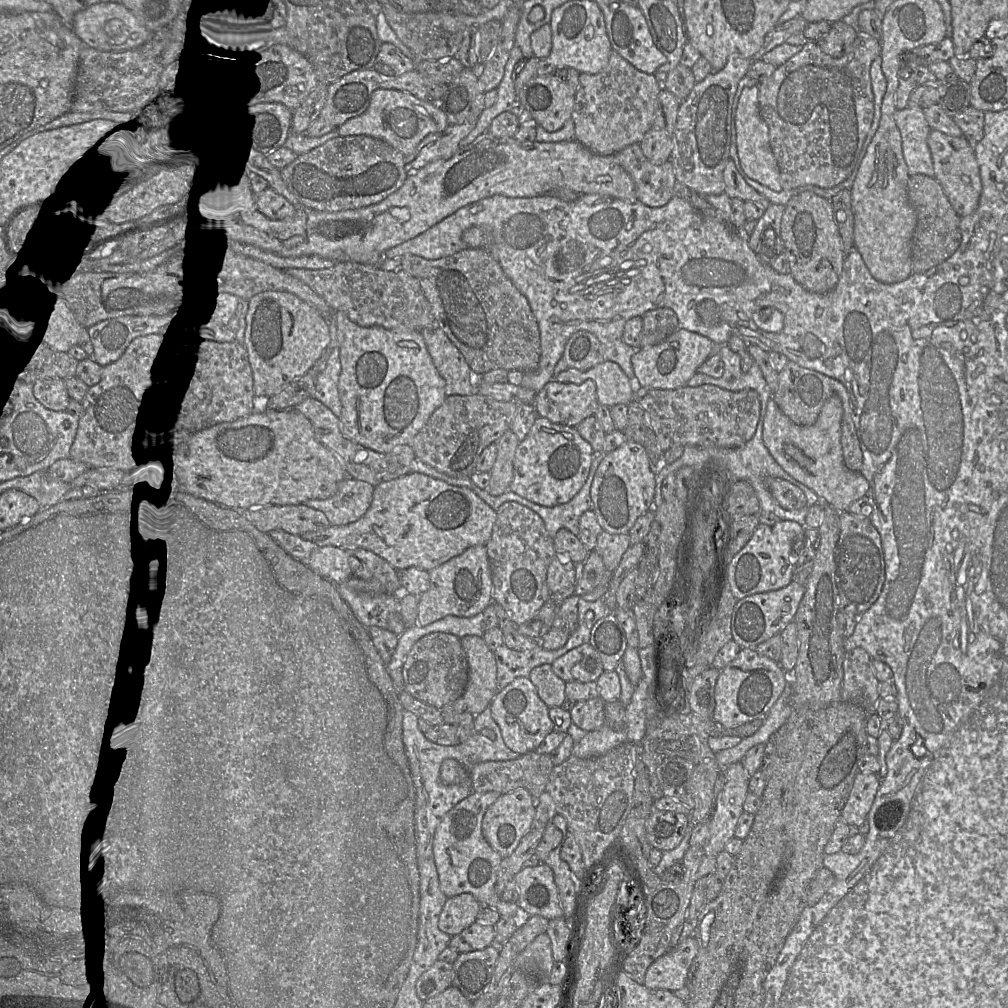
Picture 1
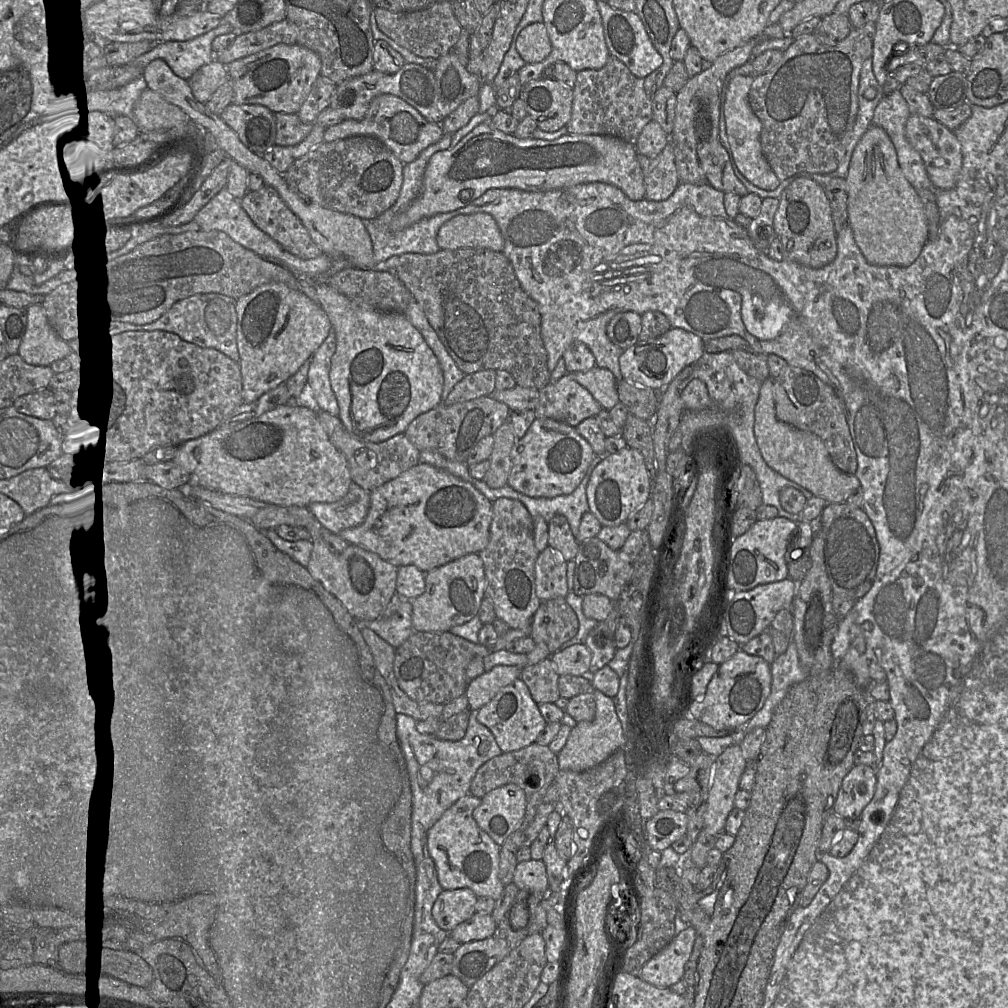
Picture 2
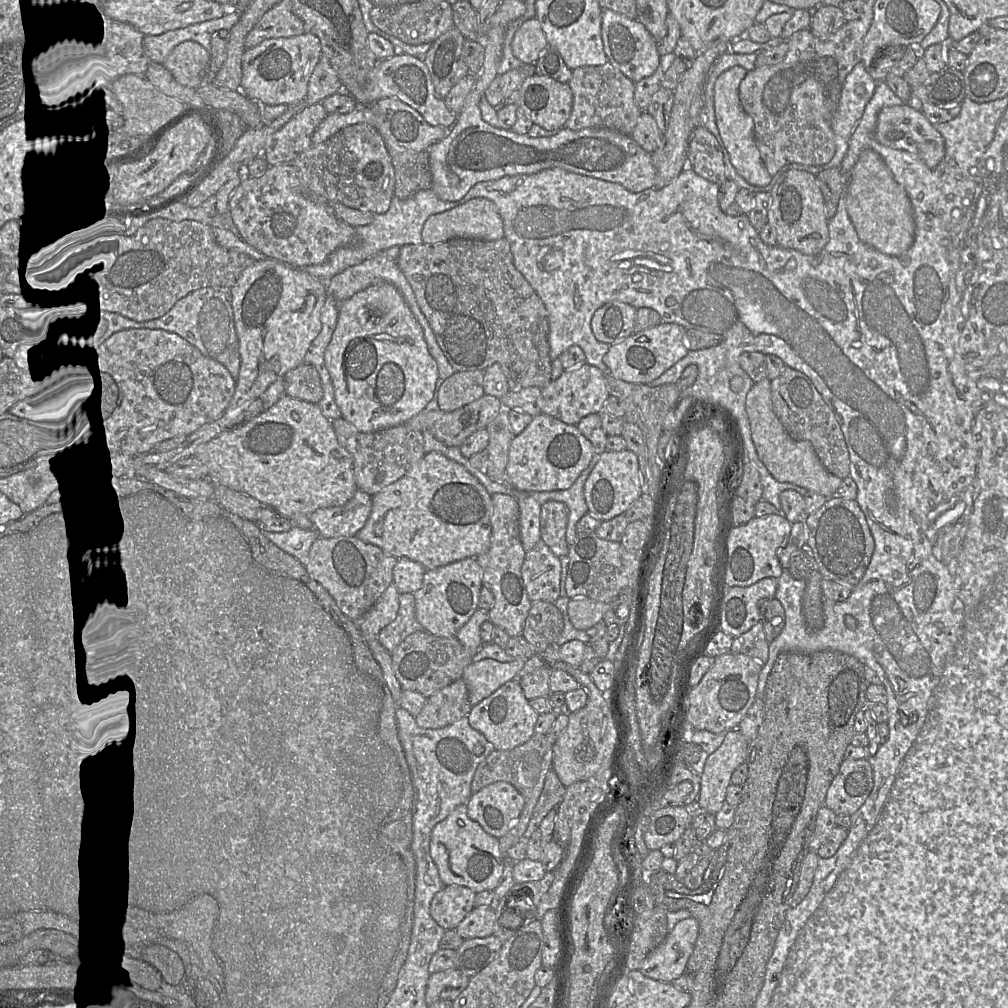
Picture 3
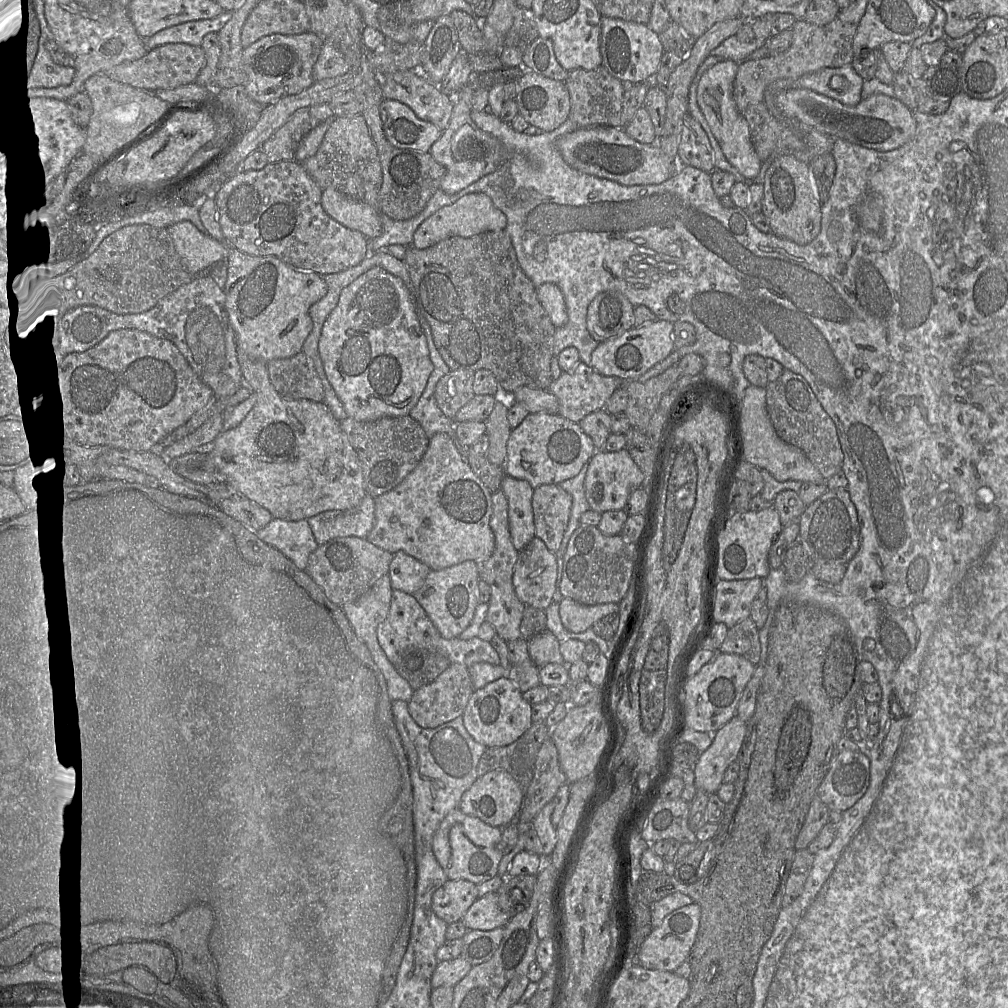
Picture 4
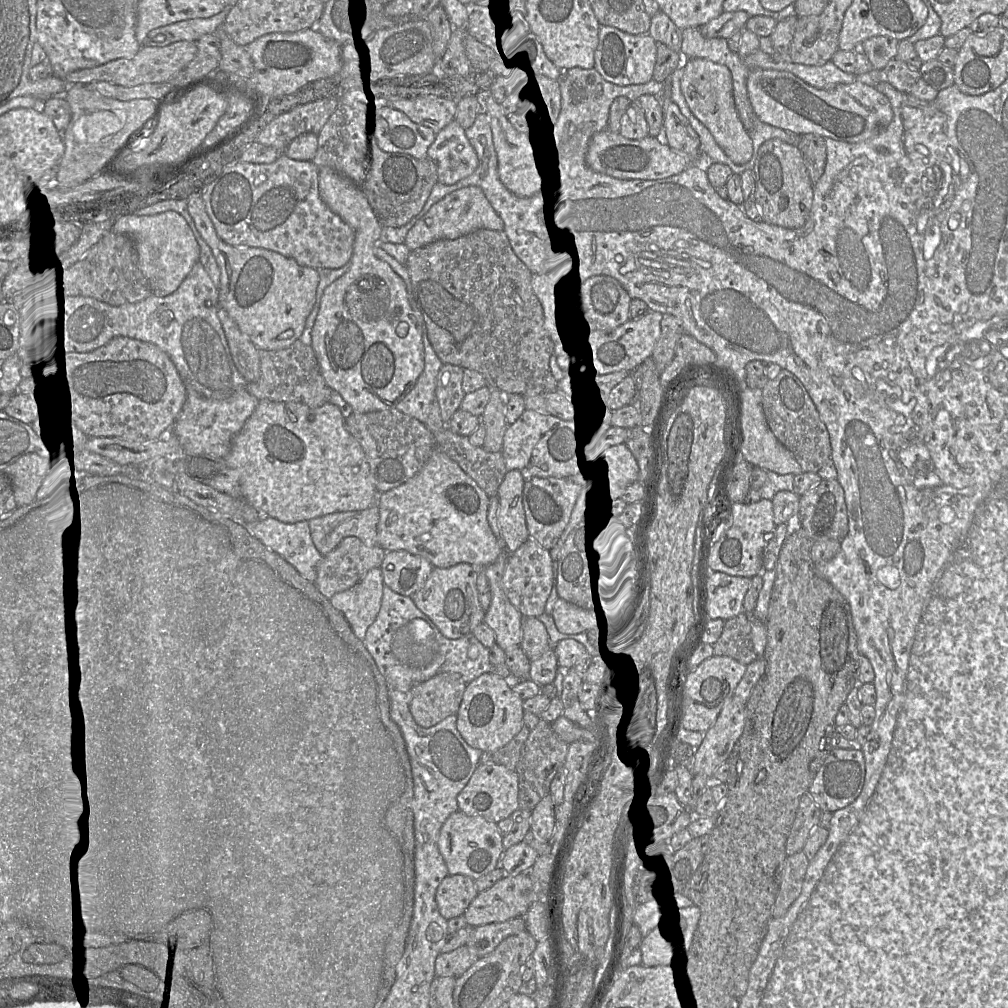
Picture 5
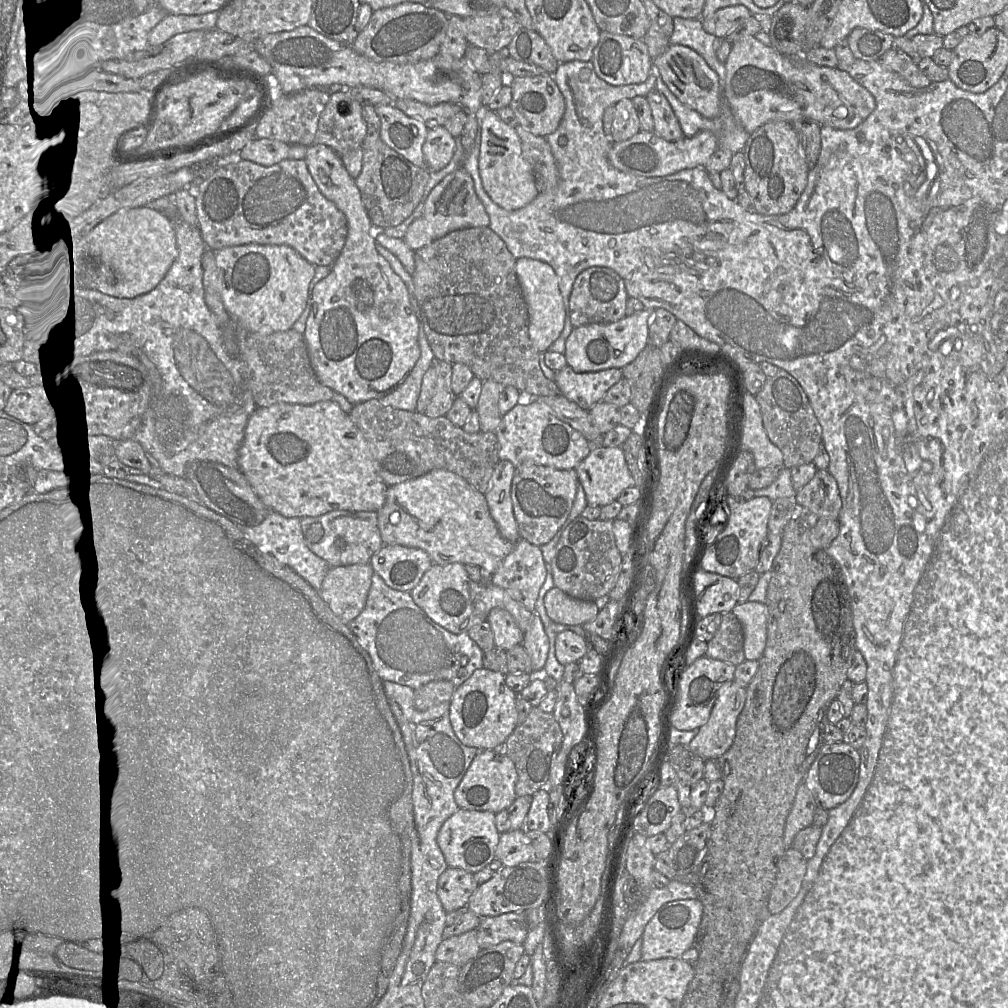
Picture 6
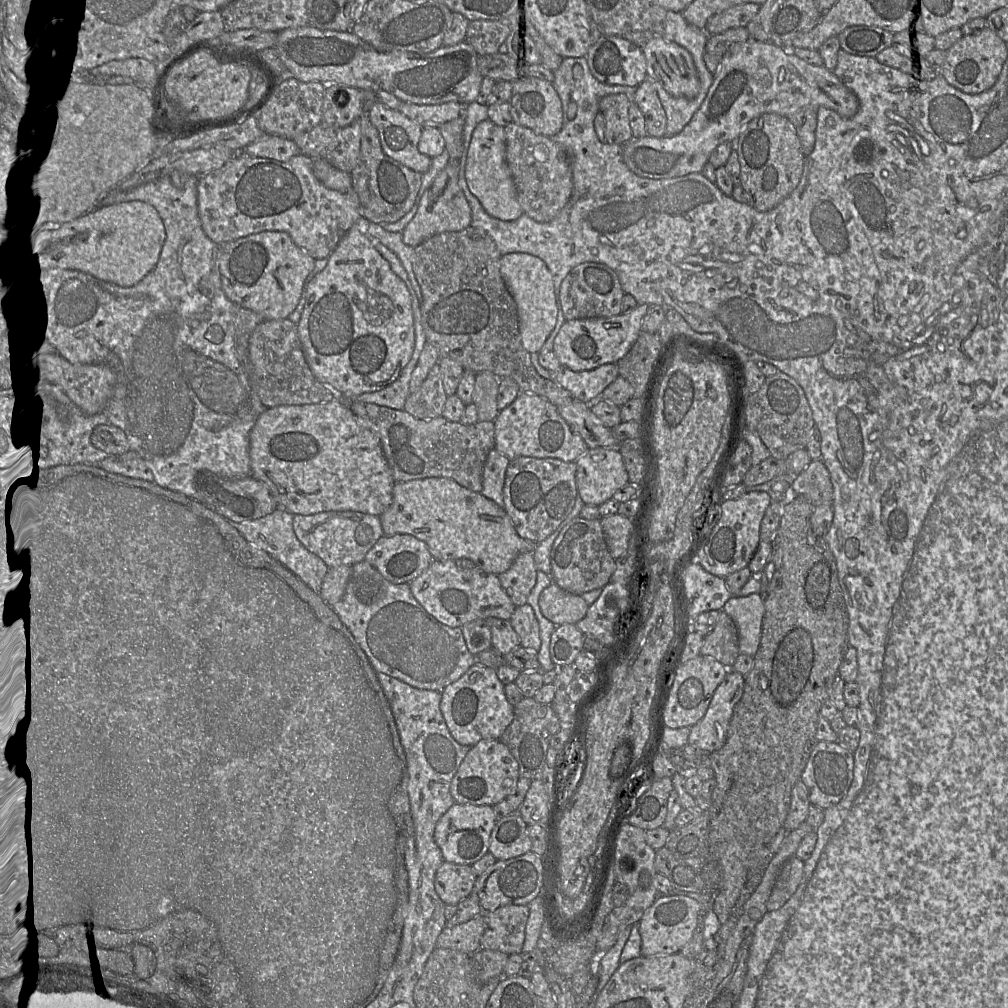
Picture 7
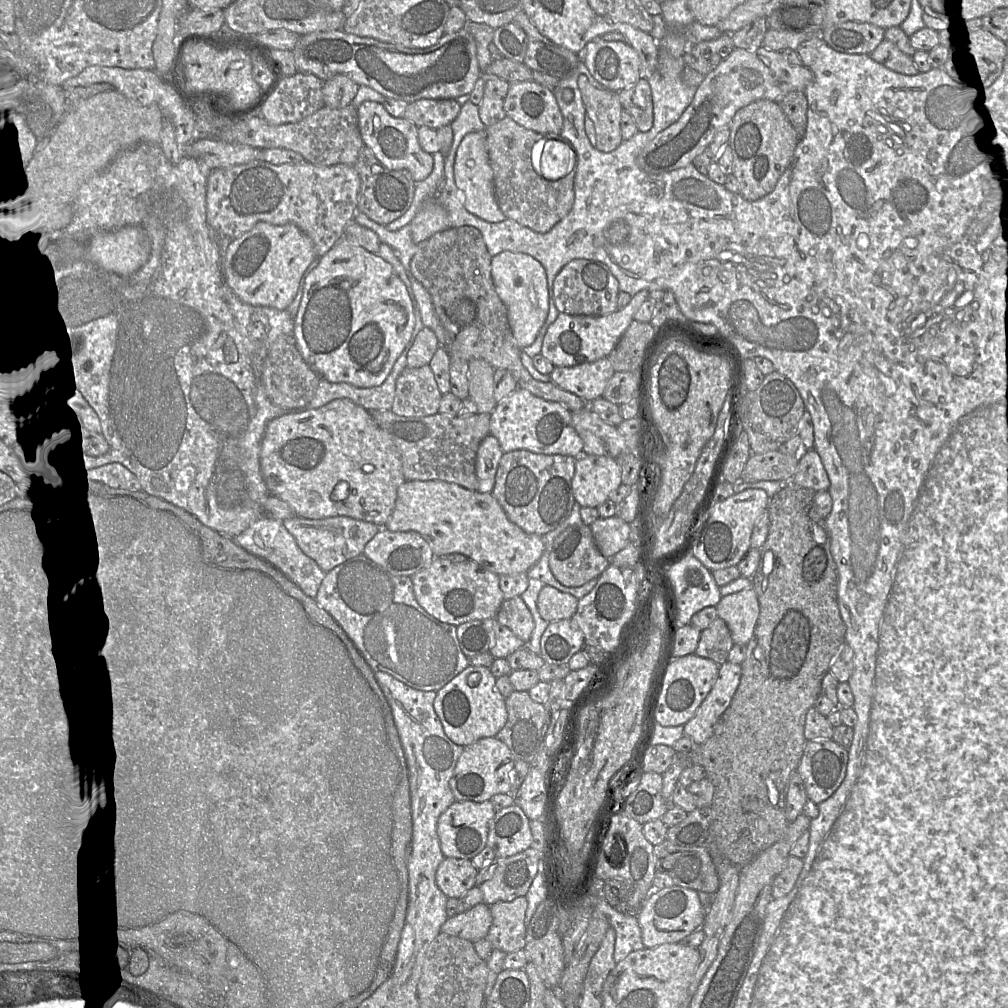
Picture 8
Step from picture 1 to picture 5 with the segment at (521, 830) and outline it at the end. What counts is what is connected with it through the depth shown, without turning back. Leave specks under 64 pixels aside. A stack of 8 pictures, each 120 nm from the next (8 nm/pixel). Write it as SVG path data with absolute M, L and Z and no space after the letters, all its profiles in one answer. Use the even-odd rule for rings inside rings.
M478 764L469 781L457 796L458 809L468 816L481 816L498 823L519 809L518 776L499 764Z

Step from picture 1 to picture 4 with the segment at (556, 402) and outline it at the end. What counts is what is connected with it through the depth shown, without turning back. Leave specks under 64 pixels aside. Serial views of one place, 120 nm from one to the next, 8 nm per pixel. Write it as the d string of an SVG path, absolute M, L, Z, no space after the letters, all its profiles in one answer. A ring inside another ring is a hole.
M580 361L572 371L562 372L548 390L559 401L558 414L579 423L588 414L603 410L622 383L619 378L604 376Z

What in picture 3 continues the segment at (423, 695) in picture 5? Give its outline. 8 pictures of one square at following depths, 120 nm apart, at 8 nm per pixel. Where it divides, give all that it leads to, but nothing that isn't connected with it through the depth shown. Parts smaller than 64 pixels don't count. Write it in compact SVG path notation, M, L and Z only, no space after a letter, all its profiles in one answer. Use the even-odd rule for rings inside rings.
M460 678L427 698L415 721L421 728L440 729L468 716L471 708L467 686Z

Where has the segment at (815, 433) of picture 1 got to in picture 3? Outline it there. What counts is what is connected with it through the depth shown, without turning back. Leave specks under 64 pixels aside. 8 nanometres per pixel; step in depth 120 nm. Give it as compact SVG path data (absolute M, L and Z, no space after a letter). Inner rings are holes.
M764 378L754 383L746 396L745 404L758 457L771 475L779 482L792 483L827 498L834 496L843 479L826 470L809 441L796 441L787 433L773 410L771 380Z

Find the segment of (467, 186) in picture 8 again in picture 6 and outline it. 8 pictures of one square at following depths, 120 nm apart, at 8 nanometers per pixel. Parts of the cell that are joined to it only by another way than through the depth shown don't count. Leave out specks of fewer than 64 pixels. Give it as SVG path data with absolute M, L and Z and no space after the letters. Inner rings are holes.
M487 110L481 122L478 168L482 185L491 200L507 211L521 209L539 194L531 165L522 155L521 141L515 128L502 121L493 110Z

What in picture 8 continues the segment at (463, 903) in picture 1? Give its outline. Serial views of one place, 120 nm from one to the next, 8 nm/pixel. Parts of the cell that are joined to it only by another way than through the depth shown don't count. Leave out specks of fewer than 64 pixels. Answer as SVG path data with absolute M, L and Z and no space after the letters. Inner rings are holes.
M445 857L439 864L435 881L448 898L461 898L476 885L478 869L470 859Z

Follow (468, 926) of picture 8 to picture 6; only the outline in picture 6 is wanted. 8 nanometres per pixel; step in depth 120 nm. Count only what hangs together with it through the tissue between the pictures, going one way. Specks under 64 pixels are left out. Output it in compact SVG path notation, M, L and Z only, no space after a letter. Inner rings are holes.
M470 930L461 935L443 939L437 947L435 958L438 962L445 962L462 967L473 959L481 947L477 941L477 930Z

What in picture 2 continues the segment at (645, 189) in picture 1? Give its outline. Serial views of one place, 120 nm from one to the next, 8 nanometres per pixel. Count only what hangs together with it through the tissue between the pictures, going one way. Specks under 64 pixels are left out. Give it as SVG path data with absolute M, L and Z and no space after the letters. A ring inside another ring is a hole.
M669 142L653 158L638 153L638 161L644 176L645 199L651 201L668 199L680 185L673 144Z

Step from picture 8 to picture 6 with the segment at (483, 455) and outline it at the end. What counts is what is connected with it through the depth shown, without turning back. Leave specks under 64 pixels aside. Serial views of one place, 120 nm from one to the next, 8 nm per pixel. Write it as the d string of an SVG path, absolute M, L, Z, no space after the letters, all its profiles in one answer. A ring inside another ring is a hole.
M500 460L494 468L489 489L485 493L492 519L501 536L511 543L517 543L520 539L511 499L515 468L510 461Z

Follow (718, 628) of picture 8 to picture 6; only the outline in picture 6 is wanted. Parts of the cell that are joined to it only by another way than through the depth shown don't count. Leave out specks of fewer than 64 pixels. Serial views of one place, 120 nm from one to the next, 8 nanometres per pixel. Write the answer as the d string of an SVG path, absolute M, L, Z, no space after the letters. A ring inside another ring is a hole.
M732 611L722 614L720 627L708 641L705 656L736 666L746 660L742 625Z

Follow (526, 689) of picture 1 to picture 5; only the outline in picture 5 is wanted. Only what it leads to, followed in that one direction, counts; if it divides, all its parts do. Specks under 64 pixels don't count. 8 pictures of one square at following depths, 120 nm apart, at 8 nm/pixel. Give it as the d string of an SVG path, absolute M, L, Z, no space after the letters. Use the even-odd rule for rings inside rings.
M488 672L467 684L456 713L456 727L472 748L482 752L495 751L519 733L523 724L523 714L523 700L512 690L511 681Z

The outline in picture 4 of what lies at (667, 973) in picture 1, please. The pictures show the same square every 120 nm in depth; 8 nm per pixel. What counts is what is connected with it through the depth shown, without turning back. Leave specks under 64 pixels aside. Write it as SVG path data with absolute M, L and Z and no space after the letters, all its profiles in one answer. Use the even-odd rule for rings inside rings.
M692 903L669 913L661 925L653 928L638 949L638 964L650 970L674 972L688 960L700 925L701 909Z

